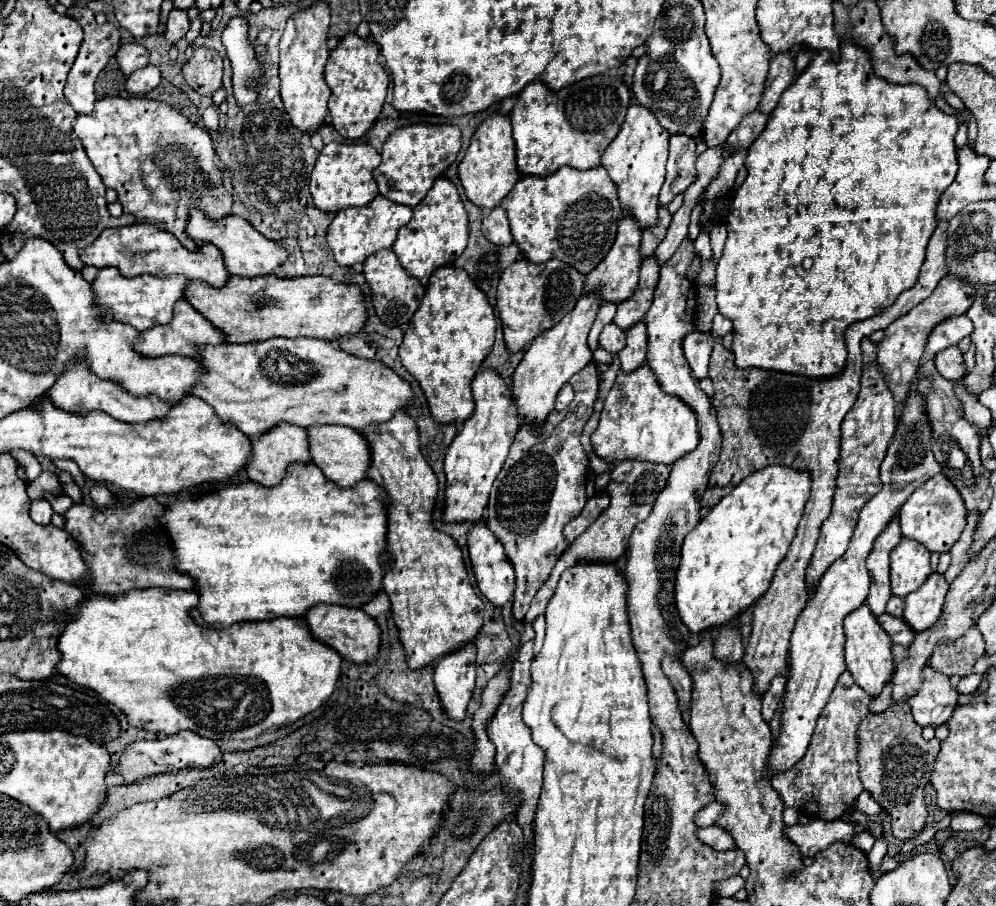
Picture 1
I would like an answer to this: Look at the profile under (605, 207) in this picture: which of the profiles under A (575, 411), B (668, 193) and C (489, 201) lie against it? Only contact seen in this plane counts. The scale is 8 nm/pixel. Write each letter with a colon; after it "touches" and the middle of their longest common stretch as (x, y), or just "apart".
A: apart
B: apart
C: touches (510, 189)

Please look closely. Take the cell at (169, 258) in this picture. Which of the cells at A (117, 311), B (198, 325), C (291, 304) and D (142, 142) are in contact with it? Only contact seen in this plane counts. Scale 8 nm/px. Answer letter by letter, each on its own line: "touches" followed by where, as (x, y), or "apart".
A: touches (143, 273)
B: apart
C: touches (211, 285)
D: touches (173, 235)

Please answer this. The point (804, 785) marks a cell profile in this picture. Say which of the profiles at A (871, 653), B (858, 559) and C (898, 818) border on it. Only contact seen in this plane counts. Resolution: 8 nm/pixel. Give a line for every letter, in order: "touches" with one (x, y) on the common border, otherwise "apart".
A: touches (859, 685)
B: touches (813, 728)
C: touches (858, 752)

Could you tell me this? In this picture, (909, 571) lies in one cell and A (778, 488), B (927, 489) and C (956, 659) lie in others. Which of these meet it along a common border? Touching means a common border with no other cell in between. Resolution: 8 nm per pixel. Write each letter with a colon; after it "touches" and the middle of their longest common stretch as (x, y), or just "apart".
A: apart
B: touches (918, 541)
C: apart

